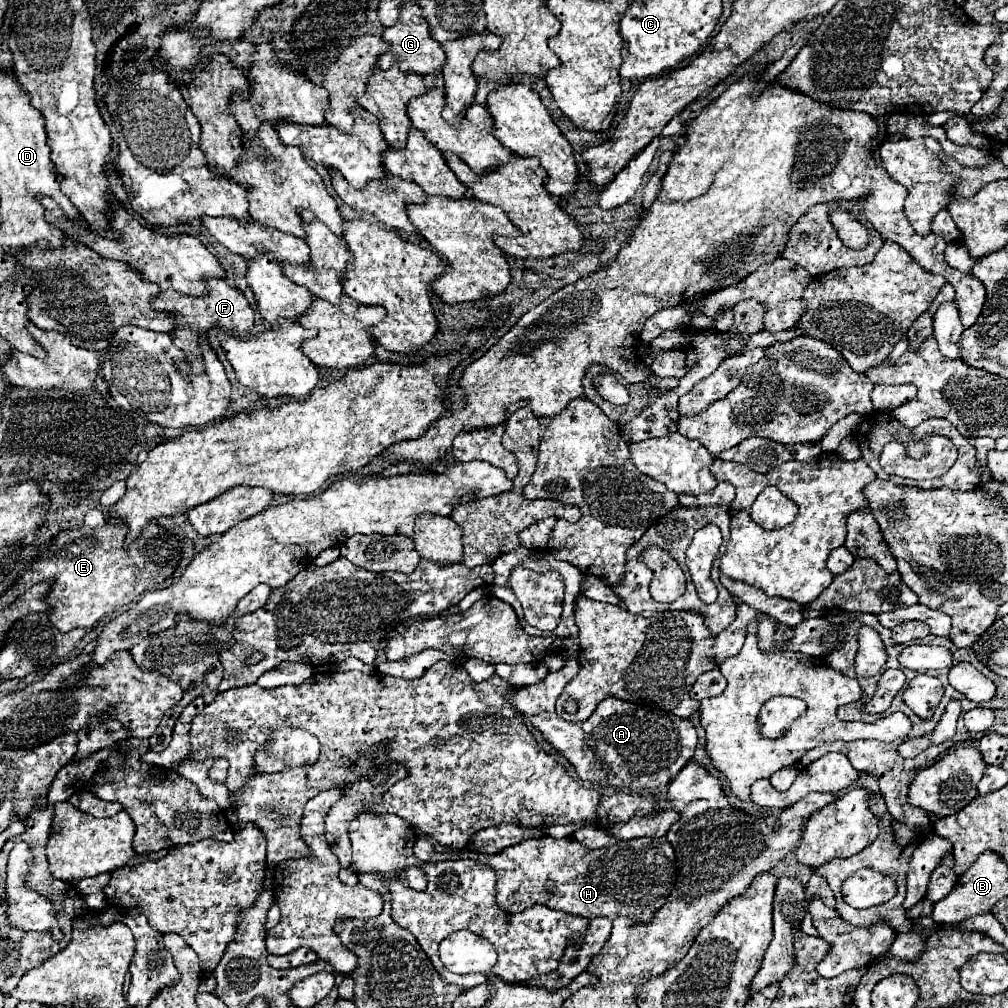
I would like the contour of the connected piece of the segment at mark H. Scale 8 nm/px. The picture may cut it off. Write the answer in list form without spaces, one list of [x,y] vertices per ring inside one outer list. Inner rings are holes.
[[[540,837],[540,839],[528,839],[518,845],[506,847],[494,855],[486,853],[472,853],[472,859],[488,865],[494,869],[498,883],[496,883],[496,903],[500,909],[510,913],[520,913],[536,903],[546,905],[550,909],[566,911],[572,915],[580,915],[586,919],[594,917],[608,917],[616,919],[620,915],[630,917],[634,921],[650,921],[654,911],[664,905],[668,895],[674,889],[674,875],[676,875],[676,859],[672,845],[664,839],[628,839],[618,841],[614,845],[602,847],[602,849],[586,849],[580,841],[574,837],[554,839],[554,837]]]

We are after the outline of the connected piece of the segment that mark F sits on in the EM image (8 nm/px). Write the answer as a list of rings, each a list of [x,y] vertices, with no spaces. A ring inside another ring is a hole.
[[[208,279],[208,295],[206,297],[190,297],[178,291],[160,291],[160,295],[152,301],[156,311],[172,311],[176,315],[176,331],[172,333],[174,345],[186,353],[186,359],[192,371],[204,373],[204,359],[200,351],[200,343],[208,341],[208,331],[218,329],[232,337],[246,337],[254,327],[254,309],[240,293],[240,289],[232,287],[224,279]]]

